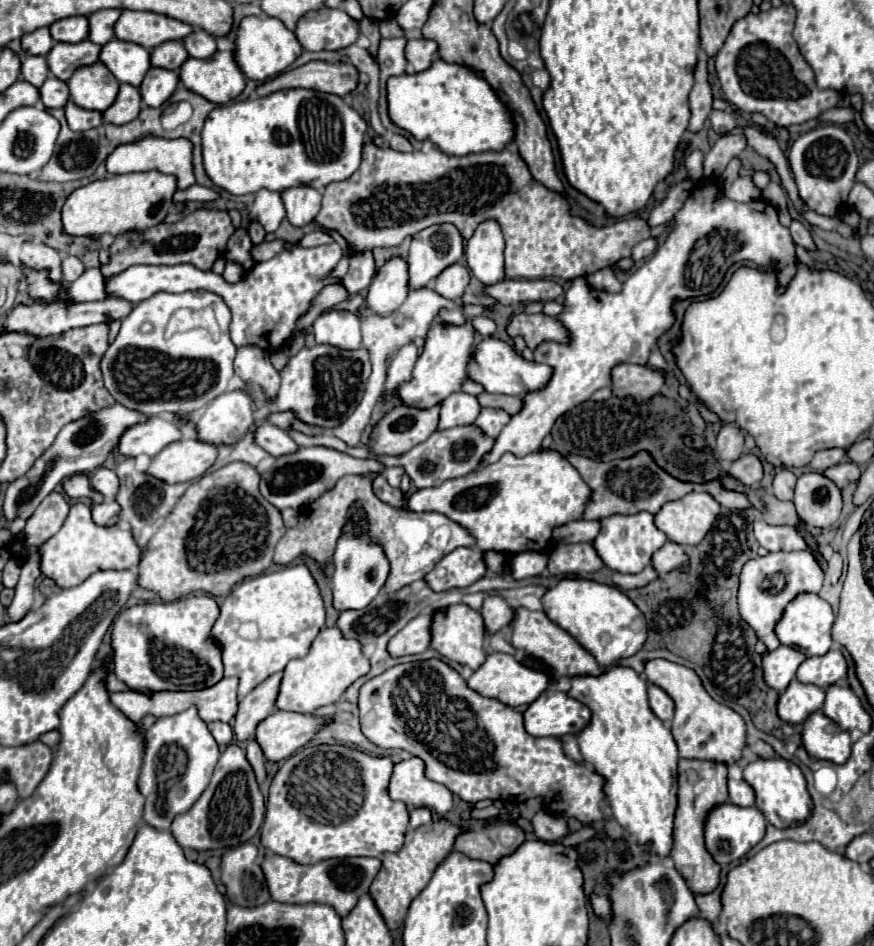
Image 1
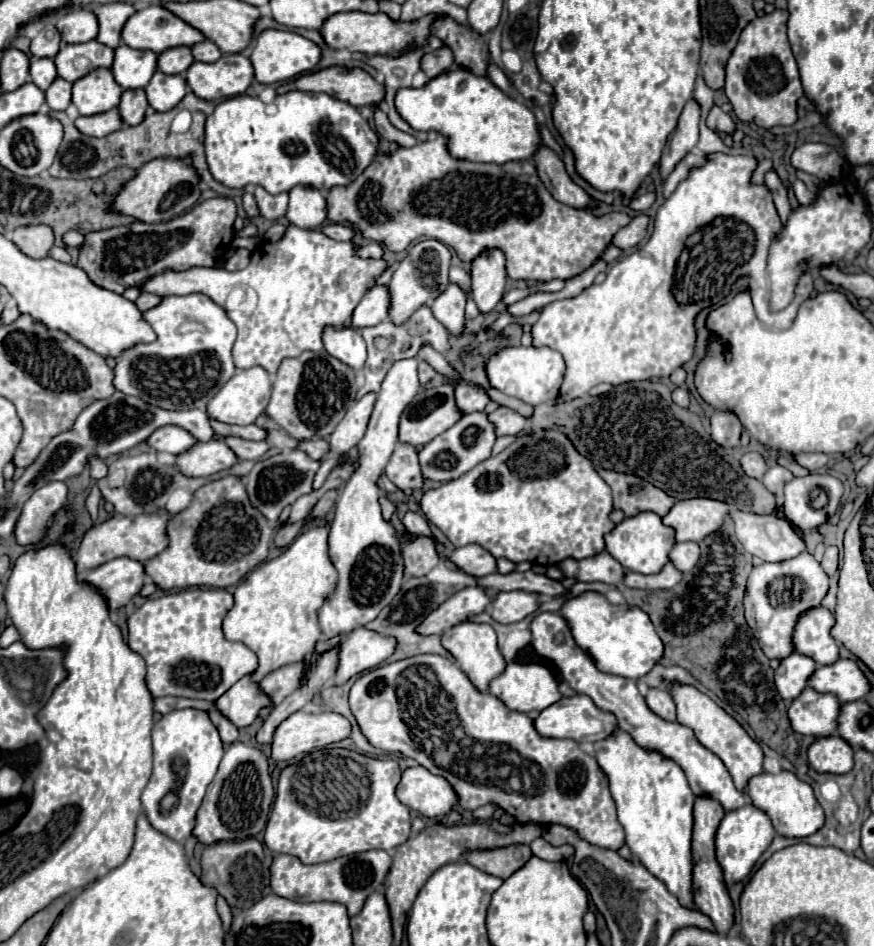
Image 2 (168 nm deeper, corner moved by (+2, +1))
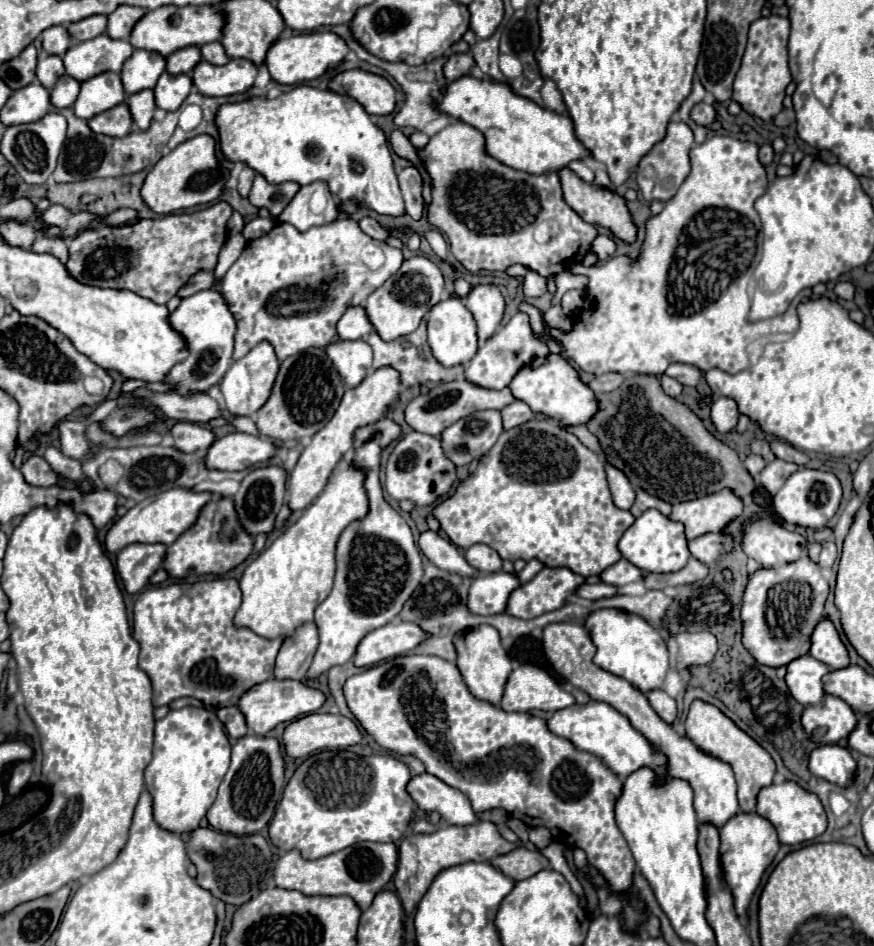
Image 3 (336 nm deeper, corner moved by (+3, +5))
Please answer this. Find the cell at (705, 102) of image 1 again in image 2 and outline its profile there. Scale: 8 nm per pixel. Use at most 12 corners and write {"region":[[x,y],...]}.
{"region":[[689,100],[659,160],[663,182],[699,140],[699,104]]}

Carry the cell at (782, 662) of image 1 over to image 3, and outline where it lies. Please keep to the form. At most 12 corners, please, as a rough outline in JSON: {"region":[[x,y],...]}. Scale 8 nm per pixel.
{"region":[[812,656],[786,666],[786,684],[802,704],[820,704],[822,676]]}

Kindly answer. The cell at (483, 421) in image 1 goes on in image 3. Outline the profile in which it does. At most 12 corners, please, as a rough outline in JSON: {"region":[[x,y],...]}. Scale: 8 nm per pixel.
{"region":[[522,400],[502,408],[504,430],[534,418],[534,412]]}

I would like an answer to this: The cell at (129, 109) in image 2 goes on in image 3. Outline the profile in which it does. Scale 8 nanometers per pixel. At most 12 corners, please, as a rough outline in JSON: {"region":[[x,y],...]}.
{"region":[[152,90],[130,94],[124,100],[132,120],[146,130],[156,110]]}

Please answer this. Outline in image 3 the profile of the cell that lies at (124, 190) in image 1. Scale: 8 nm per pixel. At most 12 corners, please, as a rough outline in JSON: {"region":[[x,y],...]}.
{"region":[[216,140],[178,144],[140,196],[156,214],[218,200],[228,170]]}

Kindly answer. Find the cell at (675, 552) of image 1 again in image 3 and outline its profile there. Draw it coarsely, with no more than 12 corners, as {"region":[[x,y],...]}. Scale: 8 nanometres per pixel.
{"region":[[704,534],[688,542],[692,558],[714,562],[732,548],[724,534]]}

